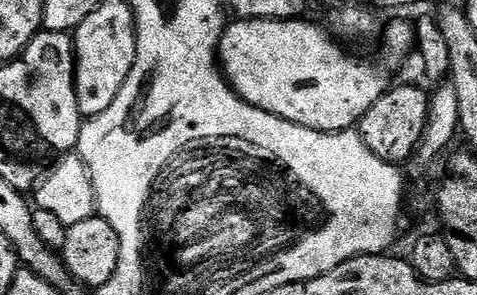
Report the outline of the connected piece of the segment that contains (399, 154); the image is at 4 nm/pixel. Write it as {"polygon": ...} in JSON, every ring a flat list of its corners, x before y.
{"polygon":[[413,84,390,87,379,98,379,102,375,102,375,106,371,106,371,110,367,110,367,114,363,114,361,121,355,125,355,130,363,138,367,150,371,150,371,154,383,158,383,162,388,164,401,166,404,165,404,160,412,161,417,145,423,138,423,130,427,126,429,98,428,91,424,92]]}

